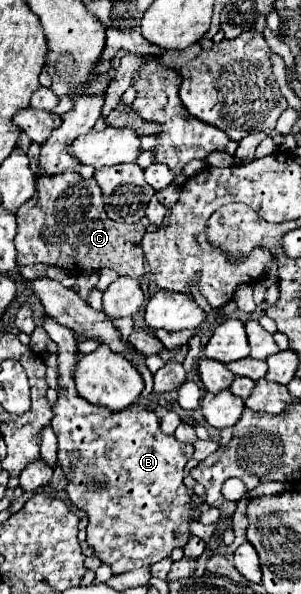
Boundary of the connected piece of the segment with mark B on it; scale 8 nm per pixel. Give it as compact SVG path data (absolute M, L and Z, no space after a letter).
M43 316L43 318L41 318L41 326L43 326L45 332L51 336L51 340L59 346L59 354L57 354L57 358L59 358L59 372L61 372L61 376L59 376L59 386L61 386L63 390L59 392L59 400L57 400L57 404L53 406L51 426L53 426L53 432L57 434L57 438L59 438L59 464L61 464L61 468L63 468L67 480L69 480L69 484L67 484L67 488L65 488L65 490L67 490L67 496L69 496L69 500L71 500L75 506L79 506L81 510L85 510L85 512L87 512L87 518L89 518L89 524L87 524L87 542L89 542L89 546L95 550L95 554L101 558L101 562L103 562L103 564L109 564L109 566L113 568L113 574L123 574L123 572L129 572L129 570L135 570L135 568L151 566L151 564L155 564L155 562L167 558L167 556L171 554L173 548L185 546L185 544L187 544L187 538L189 538L189 534L191 534L191 532L189 532L189 520L199 516L199 512L193 510L193 508L189 506L189 496L191 496L193 492L191 492L189 488L185 488L185 484L183 484L183 468L185 468L185 464L187 464L187 462L191 460L191 456L193 456L193 446L191 446L191 444L181 444L181 442L175 440L175 436L163 434L161 428L159 428L159 418L157 418L153 412L149 412L147 408L143 408L143 406L137 406L137 404L135 404L135 406L129 406L129 408L125 408L125 410L121 410L121 412L113 412L113 410L107 410L107 408L103 408L103 406L97 406L97 404L91 404L91 402L83 400L83 398L75 392L75 382L73 382L75 356L77 356L75 332L73 332L69 326L63 326L63 324L55 322L55 320L49 318L49 316Z

